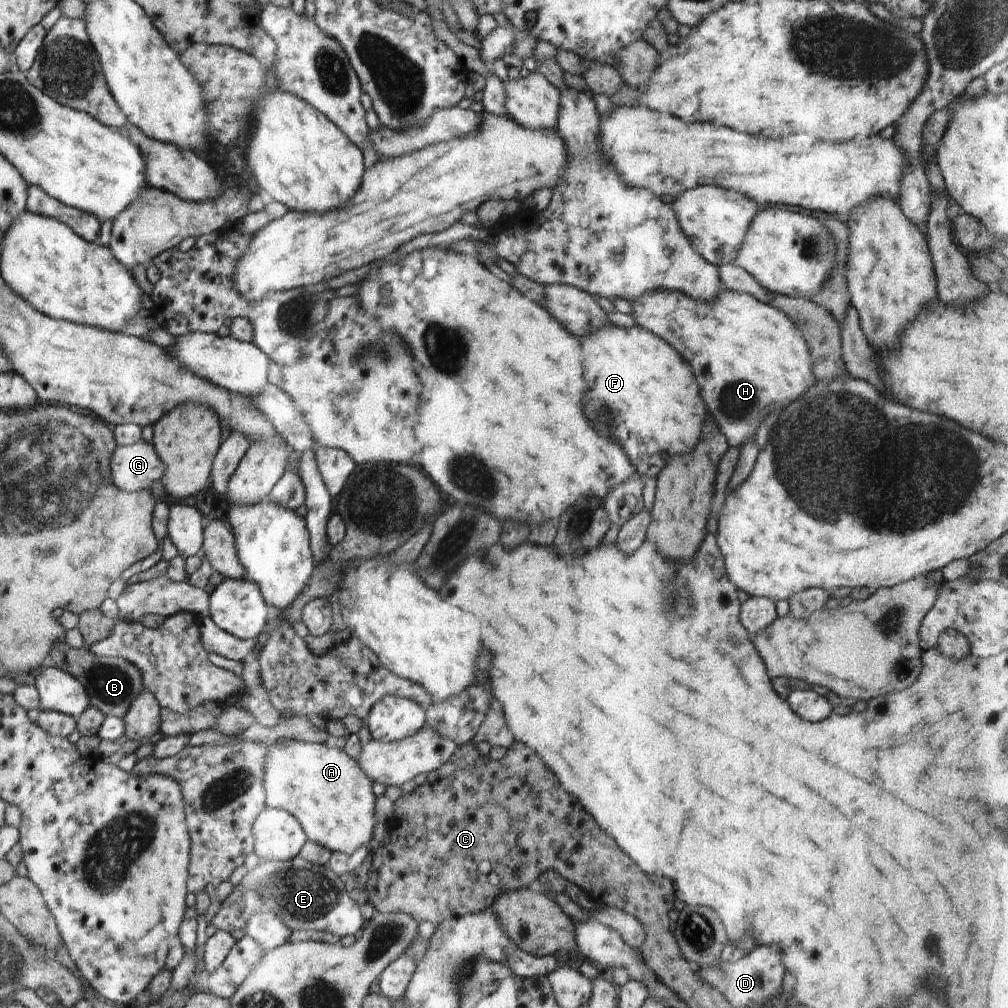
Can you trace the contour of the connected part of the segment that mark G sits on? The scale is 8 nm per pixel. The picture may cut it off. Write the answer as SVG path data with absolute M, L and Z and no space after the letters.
M141 440L131 445L119 445L112 459L113 480L125 491L149 488L164 476L165 464L160 460L153 443Z

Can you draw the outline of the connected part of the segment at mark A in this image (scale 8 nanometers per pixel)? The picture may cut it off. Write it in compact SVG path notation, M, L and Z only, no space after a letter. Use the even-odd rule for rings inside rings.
M288 739L268 750L264 772L266 807L292 814L302 824L307 841L348 855L362 845L374 846L372 833L377 822L372 782L346 752L332 743Z

